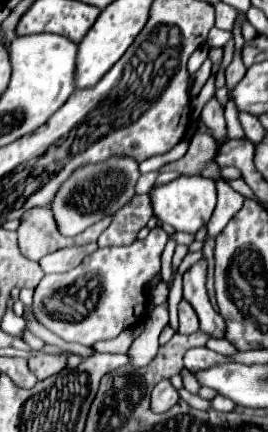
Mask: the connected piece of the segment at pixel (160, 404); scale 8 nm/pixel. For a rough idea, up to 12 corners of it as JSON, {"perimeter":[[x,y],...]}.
{"perimeter":[[169,380],[151,392],[151,410],[167,412],[179,400]]}

